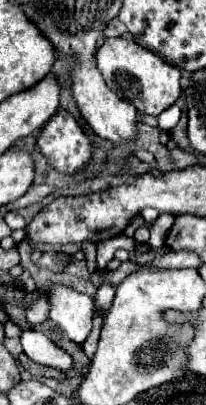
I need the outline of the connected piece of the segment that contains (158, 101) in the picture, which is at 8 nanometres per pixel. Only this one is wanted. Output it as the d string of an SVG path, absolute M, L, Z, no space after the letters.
M106 38L96 52L96 62L108 88L140 114L158 116L180 96L180 70L128 38Z

